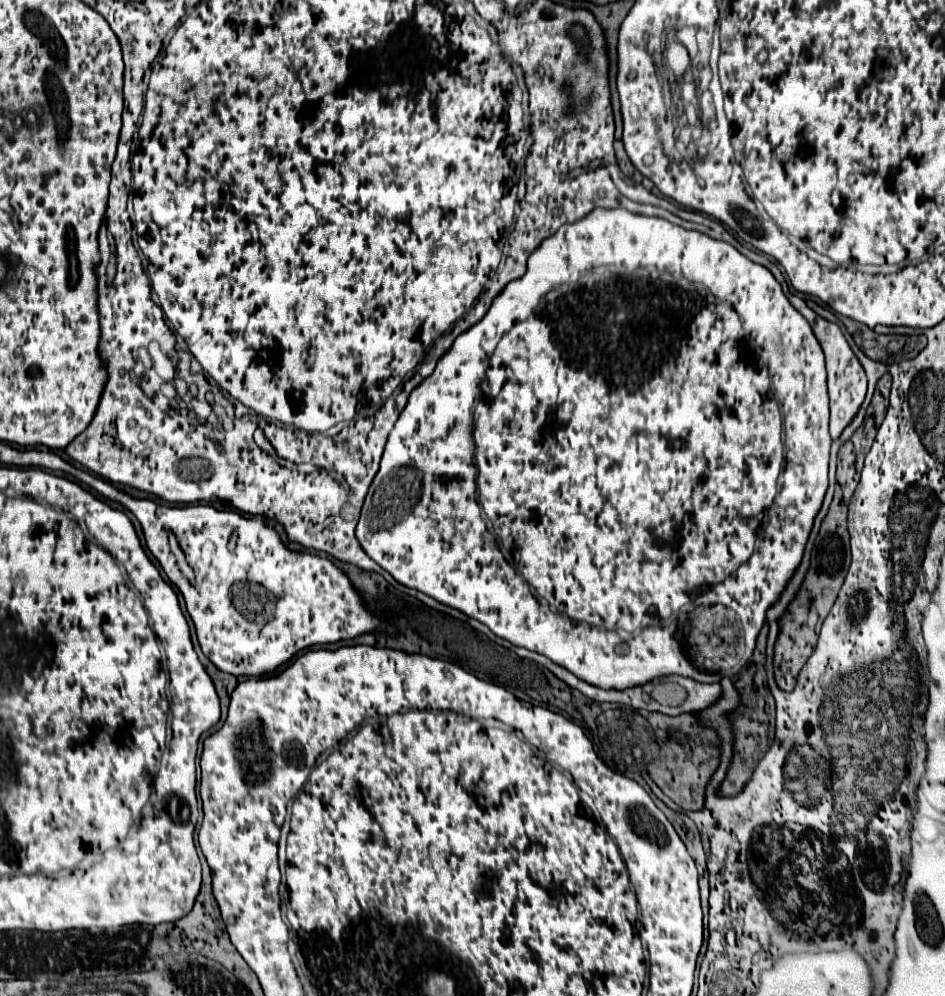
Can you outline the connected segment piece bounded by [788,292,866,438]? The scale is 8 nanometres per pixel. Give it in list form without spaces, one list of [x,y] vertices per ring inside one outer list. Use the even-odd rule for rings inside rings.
[[[788,292],[788,294],[790,294],[788,300],[808,320],[808,324],[812,326],[812,330],[814,330],[814,334],[816,334],[816,338],[818,338],[824,354],[826,354],[828,396],[830,396],[830,436],[838,438],[840,432],[848,426],[848,422],[856,416],[856,412],[858,412],[858,408],[860,408],[860,404],[862,404],[862,400],[866,396],[866,374],[864,374],[864,368],[858,362],[858,358],[852,352],[852,348],[848,346],[848,342],[846,342],[846,338],[844,338],[844,334],[842,334],[838,324],[828,322],[822,316],[818,316],[814,310],[808,308],[808,304],[802,298],[794,296],[792,292]]]

